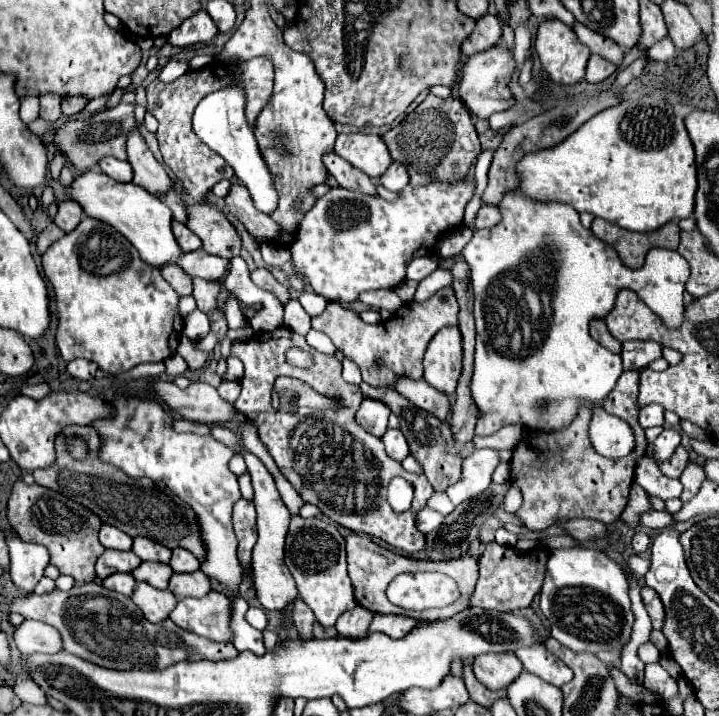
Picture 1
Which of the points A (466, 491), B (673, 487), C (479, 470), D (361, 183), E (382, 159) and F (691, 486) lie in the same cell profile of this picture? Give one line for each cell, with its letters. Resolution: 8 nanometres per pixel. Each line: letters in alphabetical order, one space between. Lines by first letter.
A C
B
D
E
F

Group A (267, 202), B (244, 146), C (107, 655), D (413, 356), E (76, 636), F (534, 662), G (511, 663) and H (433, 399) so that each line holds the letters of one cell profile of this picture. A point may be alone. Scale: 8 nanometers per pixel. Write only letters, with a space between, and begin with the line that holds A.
A B
C E
D
F
G
H

